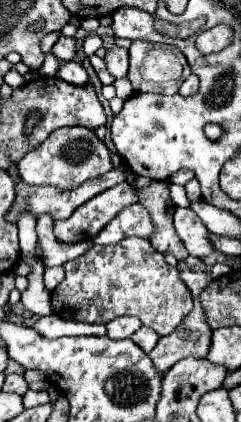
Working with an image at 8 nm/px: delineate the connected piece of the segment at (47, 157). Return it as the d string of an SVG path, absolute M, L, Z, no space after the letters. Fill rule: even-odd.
M60 128L54 130L38 148L28 152L20 162L18 162L18 172L20 178L26 184L34 186L54 186L60 190L72 190L84 184L90 178L98 178L112 170L110 162L110 152L104 142L96 138L92 130L86 128Z

